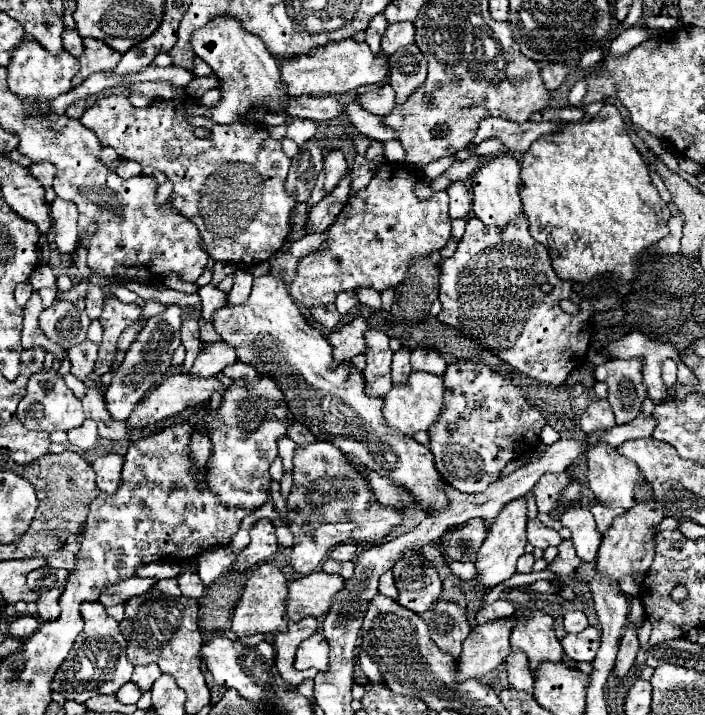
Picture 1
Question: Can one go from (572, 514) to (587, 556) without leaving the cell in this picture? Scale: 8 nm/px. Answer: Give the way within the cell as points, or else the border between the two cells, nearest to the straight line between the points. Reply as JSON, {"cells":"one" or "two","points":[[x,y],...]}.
{"cells":"one","points":[[578,535]]}

